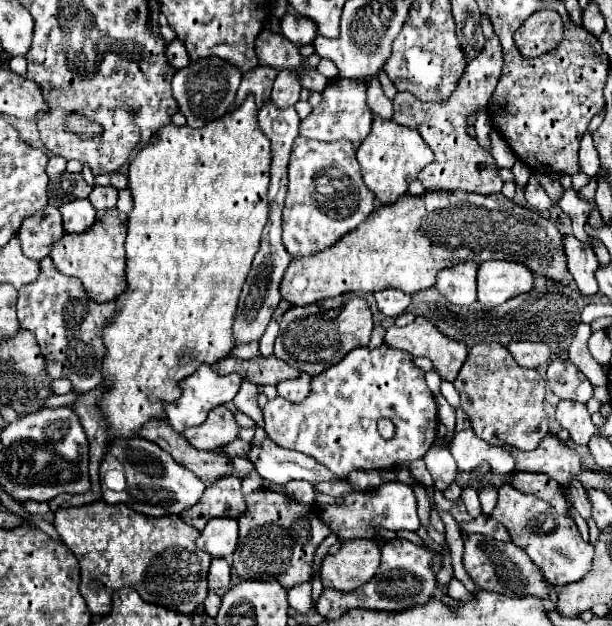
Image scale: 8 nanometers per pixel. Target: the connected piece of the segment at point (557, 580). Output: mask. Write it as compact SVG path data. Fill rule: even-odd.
M502 485L498 493L500 495L492 511L492 517L502 517L510 541L526 551L526 555L542 569L544 577L554 587L574 583L586 575L586 571L592 567L594 547L582 541L580 531L572 517L552 511L552 507L548 507L548 503L544 503L536 495L522 493L512 485Z

